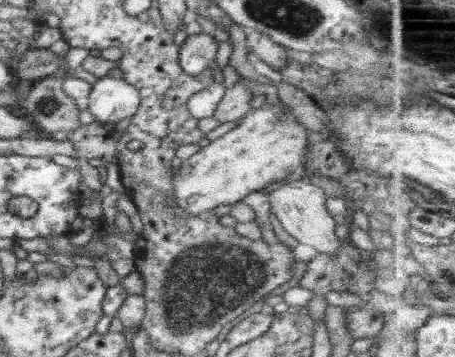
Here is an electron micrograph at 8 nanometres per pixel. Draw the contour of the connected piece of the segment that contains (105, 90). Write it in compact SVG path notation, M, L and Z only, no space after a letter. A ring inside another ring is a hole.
M100 76L91 87L87 109L98 122L113 126L132 117L140 106L140 93L122 78Z

